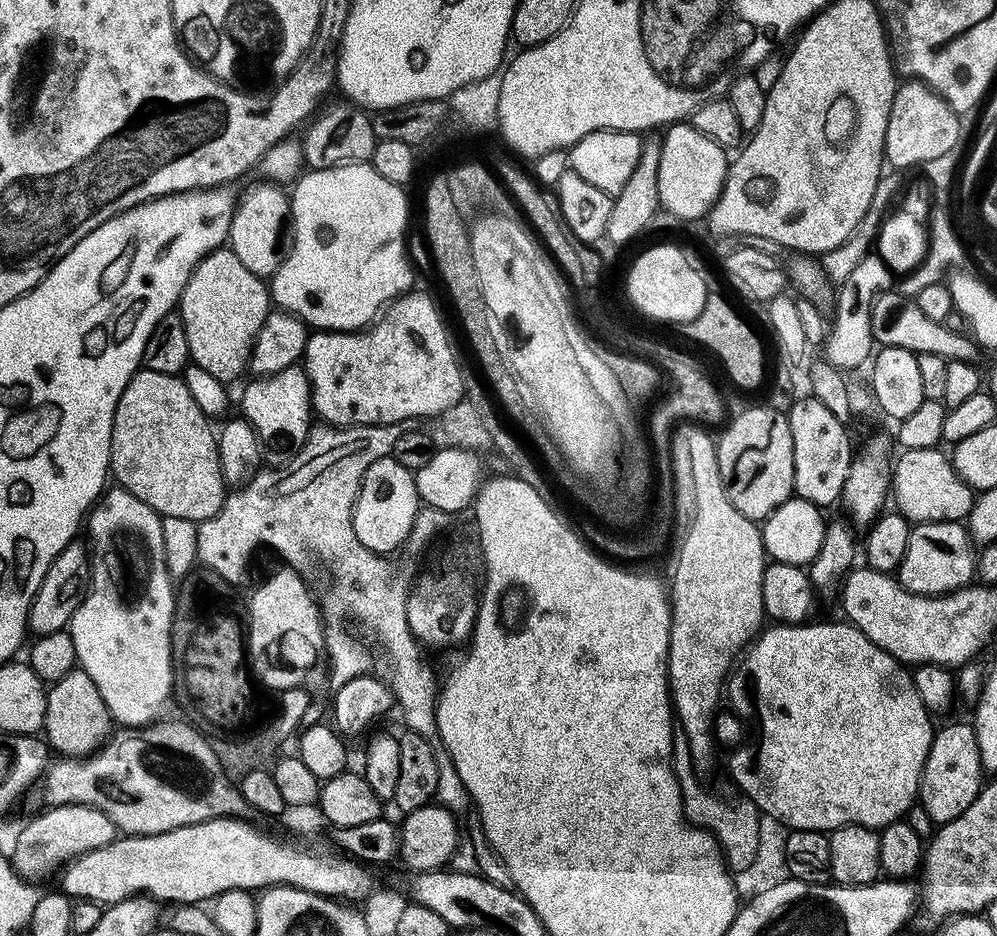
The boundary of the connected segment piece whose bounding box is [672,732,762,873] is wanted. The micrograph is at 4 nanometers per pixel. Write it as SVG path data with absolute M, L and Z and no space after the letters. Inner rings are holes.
M680 732L673 735L672 768L679 780L680 793L683 796L684 815L687 819L696 827L704 828L716 837L730 872L736 873L749 868L756 857L756 853L758 853L758 844L760 843L759 822L762 819L762 814L755 802L742 798L740 802L732 803L720 798L702 785L696 776L698 774L690 754L688 739Z

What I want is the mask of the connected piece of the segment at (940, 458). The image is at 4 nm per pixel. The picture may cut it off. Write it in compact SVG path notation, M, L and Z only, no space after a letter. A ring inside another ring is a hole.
M939 447L926 450L903 449L895 457L892 469L891 499L901 516L916 524L929 524L943 520L963 521L974 499L974 491L956 472L951 459L940 453Z

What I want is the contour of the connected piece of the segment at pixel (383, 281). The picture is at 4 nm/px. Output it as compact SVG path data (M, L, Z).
M368 162L340 163L332 168L308 170L295 184L296 189L290 192L292 250L280 269L270 277L271 303L316 330L355 332L367 329L385 306L413 287L412 268L404 253L404 231L408 228L405 189L387 181Z

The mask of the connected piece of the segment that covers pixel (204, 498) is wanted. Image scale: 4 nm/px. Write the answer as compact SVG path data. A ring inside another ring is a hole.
M147 370L134 373L114 414L110 472L115 483L134 494L134 498L142 498L161 518L169 516L195 522L214 519L226 505L226 485L219 462L218 436L208 424L211 424L209 417L204 415L198 402L194 402L194 394L190 394L179 375Z

